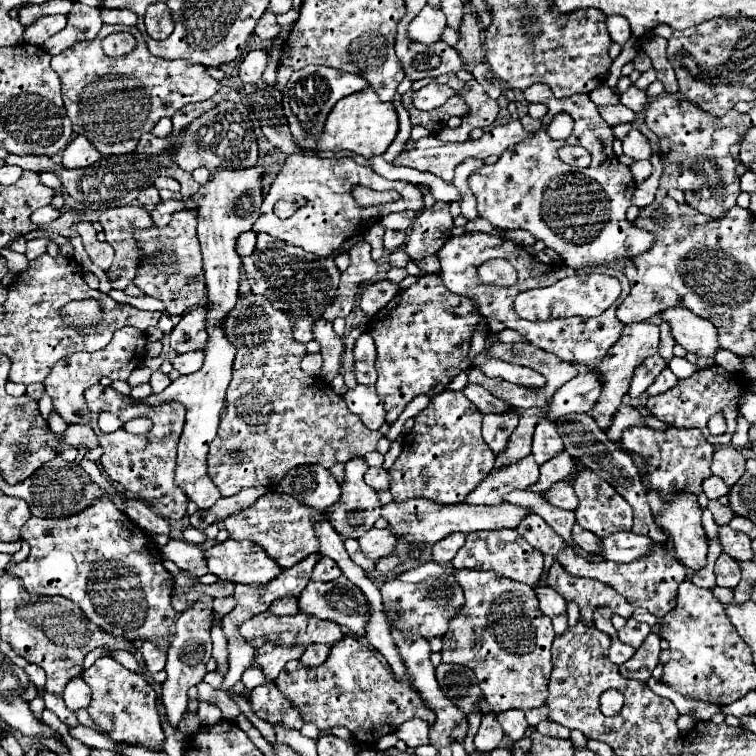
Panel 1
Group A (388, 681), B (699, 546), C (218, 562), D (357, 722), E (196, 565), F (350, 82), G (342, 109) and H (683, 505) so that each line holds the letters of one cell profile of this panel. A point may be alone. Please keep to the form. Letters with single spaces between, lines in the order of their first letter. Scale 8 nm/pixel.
A D
B H
C
E
F
G

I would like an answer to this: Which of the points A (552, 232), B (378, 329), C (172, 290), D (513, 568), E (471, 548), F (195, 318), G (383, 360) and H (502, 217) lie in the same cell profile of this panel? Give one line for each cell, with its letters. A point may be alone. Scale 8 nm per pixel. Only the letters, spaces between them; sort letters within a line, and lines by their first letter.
A H
B G
C
D E
F

